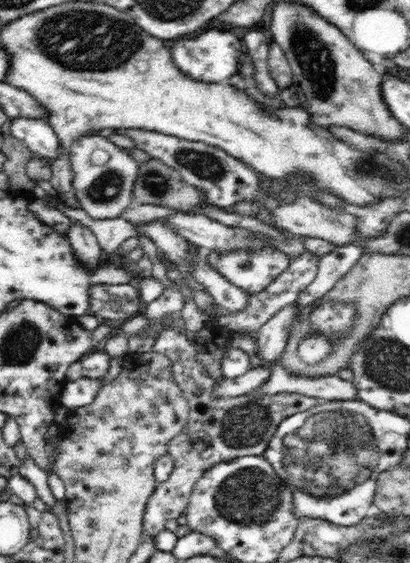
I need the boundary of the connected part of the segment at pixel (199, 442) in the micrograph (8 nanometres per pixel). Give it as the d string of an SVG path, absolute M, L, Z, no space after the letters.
M163 330L156 337L151 350L164 352L170 358L173 380L182 388L190 414L187 425L171 438L166 446L166 453L173 459L174 469L166 481L157 484L154 494L147 501L143 515L143 540L159 535L161 531L166 530L167 521L175 520L185 512L194 484L207 469L236 457L263 456L276 428L287 416L315 406L315 398L289 391L263 395L251 392L239 397L216 397L214 389L218 382L196 361L195 347L178 331Z

